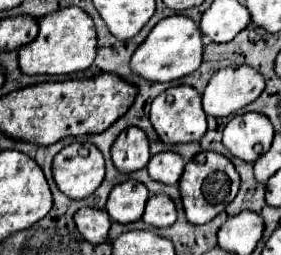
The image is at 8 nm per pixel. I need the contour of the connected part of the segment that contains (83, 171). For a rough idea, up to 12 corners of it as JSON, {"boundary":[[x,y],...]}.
{"boundary":[[93,143],[55,155],[53,177],[67,197],[89,197],[105,177]]}

